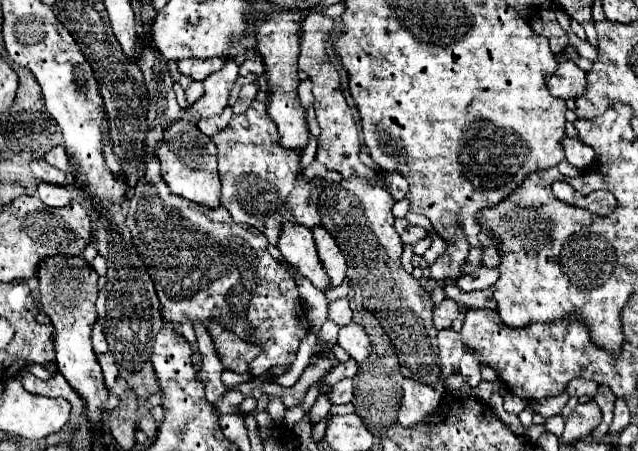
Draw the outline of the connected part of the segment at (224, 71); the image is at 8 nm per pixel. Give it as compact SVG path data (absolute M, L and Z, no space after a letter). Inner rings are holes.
M227 56L223 68L217 70L215 74L211 74L203 82L205 96L201 100L197 100L191 108L187 108L187 112L193 116L199 116L199 118L209 118L209 116L219 114L227 106L229 88L233 86L237 76L239 76L239 64L231 56Z

